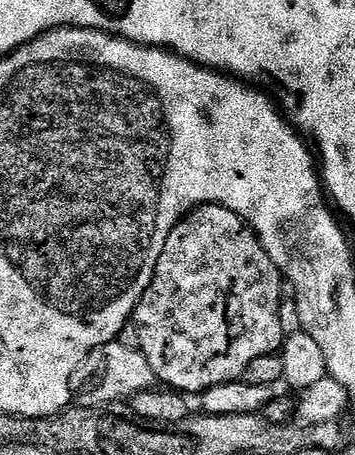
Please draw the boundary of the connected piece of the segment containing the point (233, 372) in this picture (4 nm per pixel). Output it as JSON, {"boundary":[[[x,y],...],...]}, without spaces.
{"boundary":[[[218,203],[193,207],[166,237],[154,277],[136,306],[134,326],[138,329],[139,349],[150,361],[157,380],[165,388],[196,397],[214,385],[243,380],[246,368],[256,358],[277,354],[286,338],[280,320],[280,299],[276,296],[280,283],[279,269],[270,261],[255,231],[238,213]]]}

